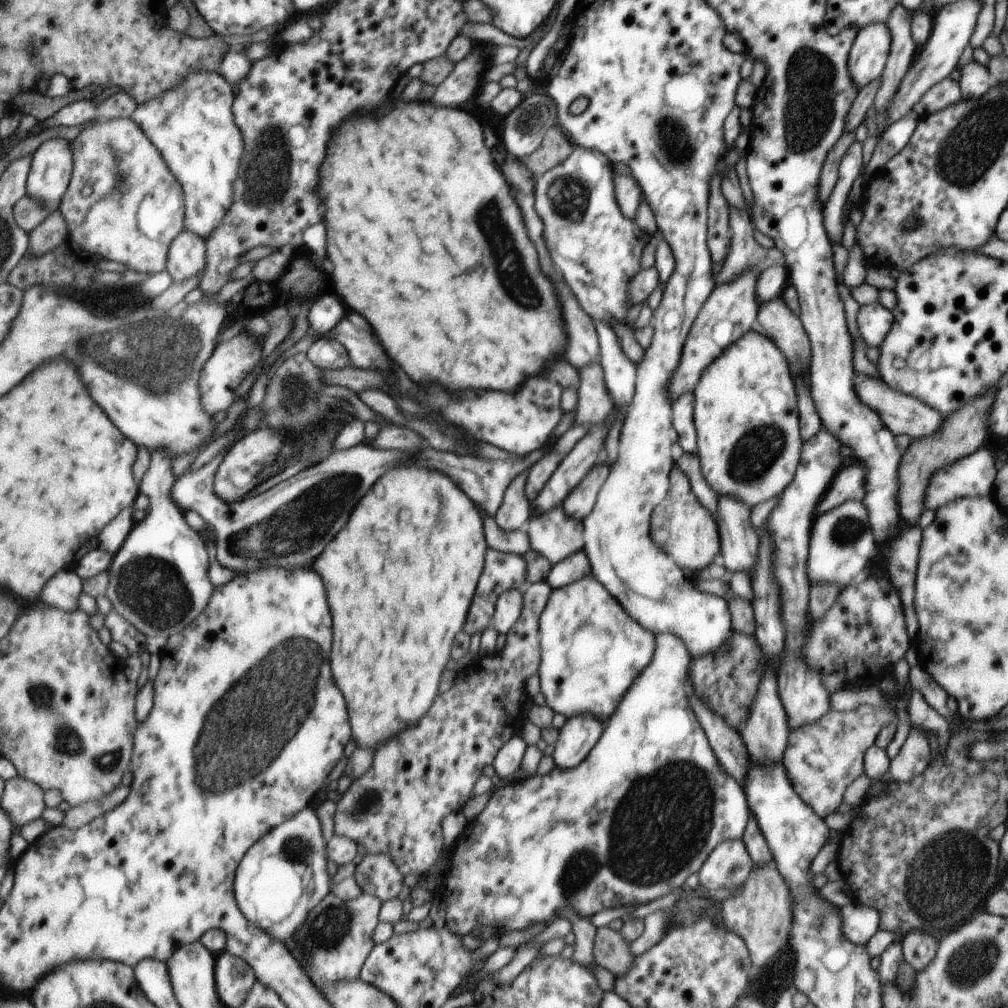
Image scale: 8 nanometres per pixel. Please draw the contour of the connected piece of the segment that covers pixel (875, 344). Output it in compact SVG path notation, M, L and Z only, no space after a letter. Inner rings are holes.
M879 303L860 306L855 321L863 342L869 348L878 349L892 330L892 312Z

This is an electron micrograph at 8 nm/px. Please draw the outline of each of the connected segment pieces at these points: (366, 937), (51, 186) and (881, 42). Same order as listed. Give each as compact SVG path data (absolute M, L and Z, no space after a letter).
M331 891L305 924L301 924L301 930L293 938L299 944L297 950L301 950L301 956L296 959L318 988L333 990L337 984L360 979L365 962L376 946L374 933L380 924L382 907L383 902L373 894L362 893L353 900L342 900Z
M63 138L47 140L32 158L28 196L39 200L51 212L60 208L74 172L72 142Z
M881 22L861 26L848 56L848 72L857 92L879 78L884 70L890 46L889 30Z

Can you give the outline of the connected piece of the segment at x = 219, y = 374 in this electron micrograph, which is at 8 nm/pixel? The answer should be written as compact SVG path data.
M241 329L235 336L227 342L221 342L216 347L213 359L205 364L204 372L201 372L201 404L205 410L213 416L217 412L224 412L231 408L235 402L237 388L243 384L243 380L261 364L263 358L263 348L257 346L259 342L253 340L247 330Z

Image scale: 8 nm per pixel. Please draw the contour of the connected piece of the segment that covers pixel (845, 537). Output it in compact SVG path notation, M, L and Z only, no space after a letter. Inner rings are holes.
M845 502L837 508L821 514L817 524L813 524L813 540L809 540L808 578L809 586L817 584L837 584L839 592L851 587L867 571L867 564L876 560L876 546L869 524L867 512L859 502Z

